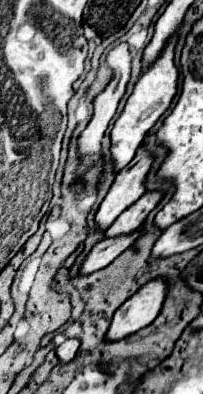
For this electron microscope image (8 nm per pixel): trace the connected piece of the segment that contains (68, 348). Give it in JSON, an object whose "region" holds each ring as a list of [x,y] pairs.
{"region":[[[71,337],[71,339],[65,339],[65,341],[57,347],[57,357],[59,357],[59,361],[63,361],[63,363],[71,361],[71,359],[75,357],[79,345],[81,345],[79,339],[73,339],[73,337]]]}

